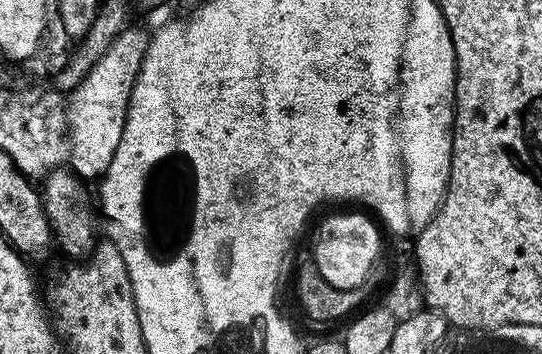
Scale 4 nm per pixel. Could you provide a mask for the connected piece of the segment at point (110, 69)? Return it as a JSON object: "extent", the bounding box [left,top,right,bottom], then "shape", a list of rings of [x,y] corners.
{"extent":[68,26,150,182],"shape":[[[132,26],[122,28],[113,45],[101,55],[99,62],[95,62],[92,70],[79,82],[77,88],[72,89],[68,97],[68,163],[72,171],[86,182],[96,181],[104,176],[107,166],[111,166],[111,158],[115,158],[119,138],[123,138],[123,122],[131,90],[143,66],[150,35],[150,29]]]}

